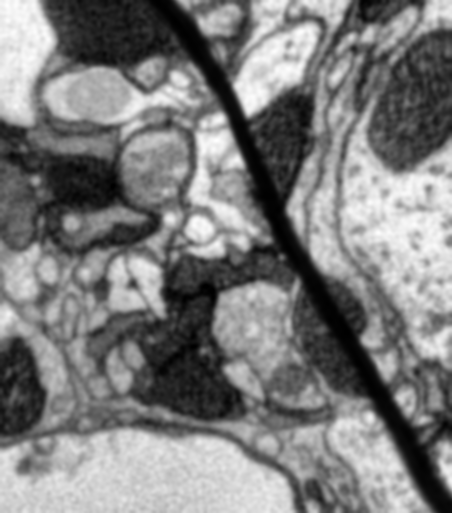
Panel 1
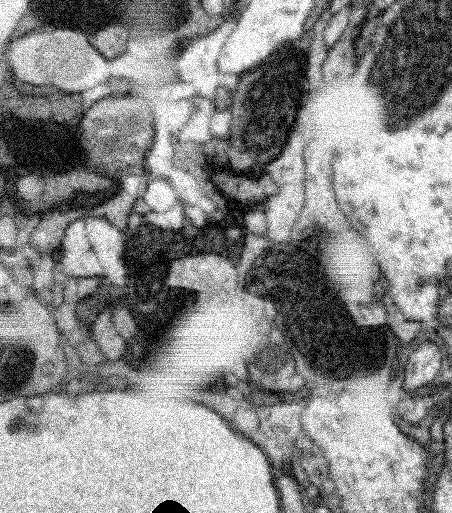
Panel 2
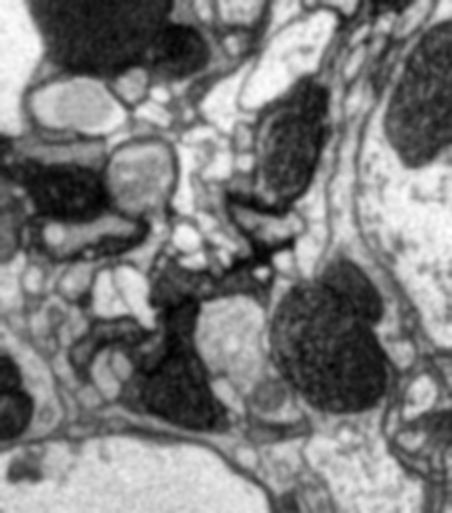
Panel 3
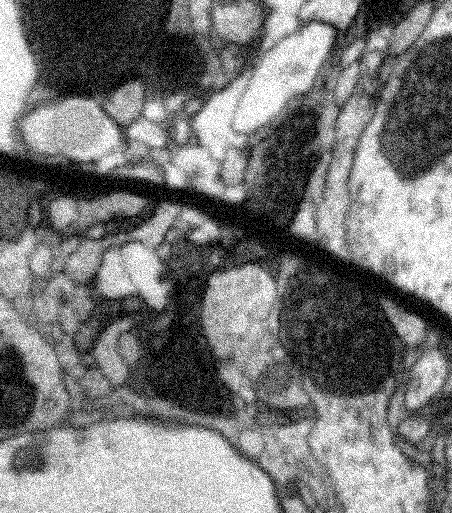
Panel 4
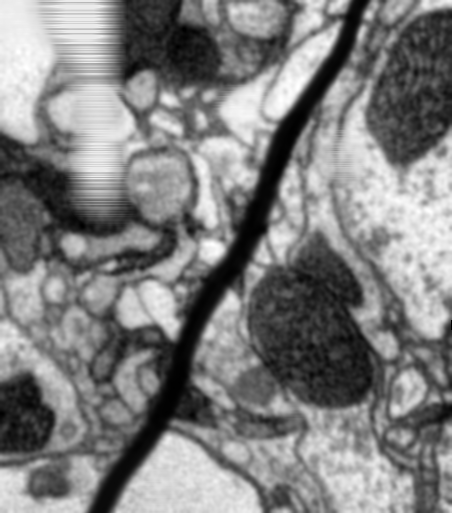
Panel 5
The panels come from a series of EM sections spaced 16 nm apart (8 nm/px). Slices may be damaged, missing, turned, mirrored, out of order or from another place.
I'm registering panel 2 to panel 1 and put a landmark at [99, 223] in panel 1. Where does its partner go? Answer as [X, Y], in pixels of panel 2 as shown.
[58, 188]

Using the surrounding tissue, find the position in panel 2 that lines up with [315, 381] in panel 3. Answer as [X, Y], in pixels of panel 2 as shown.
[317, 347]

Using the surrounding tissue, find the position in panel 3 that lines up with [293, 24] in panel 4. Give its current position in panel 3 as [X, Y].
[299, 9]

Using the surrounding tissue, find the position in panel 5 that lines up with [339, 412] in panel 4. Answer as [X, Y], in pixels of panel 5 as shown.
[326, 422]

